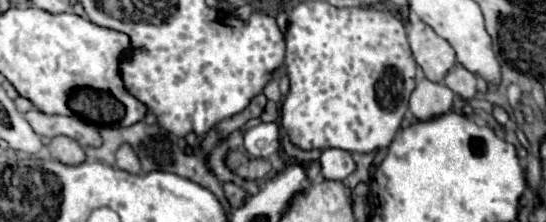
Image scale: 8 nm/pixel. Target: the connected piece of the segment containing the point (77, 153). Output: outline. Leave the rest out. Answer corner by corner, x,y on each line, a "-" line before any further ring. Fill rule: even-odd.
55,136
49,142
49,152
55,160
59,160
63,164
81,164
81,162
85,162
83,148
67,136

